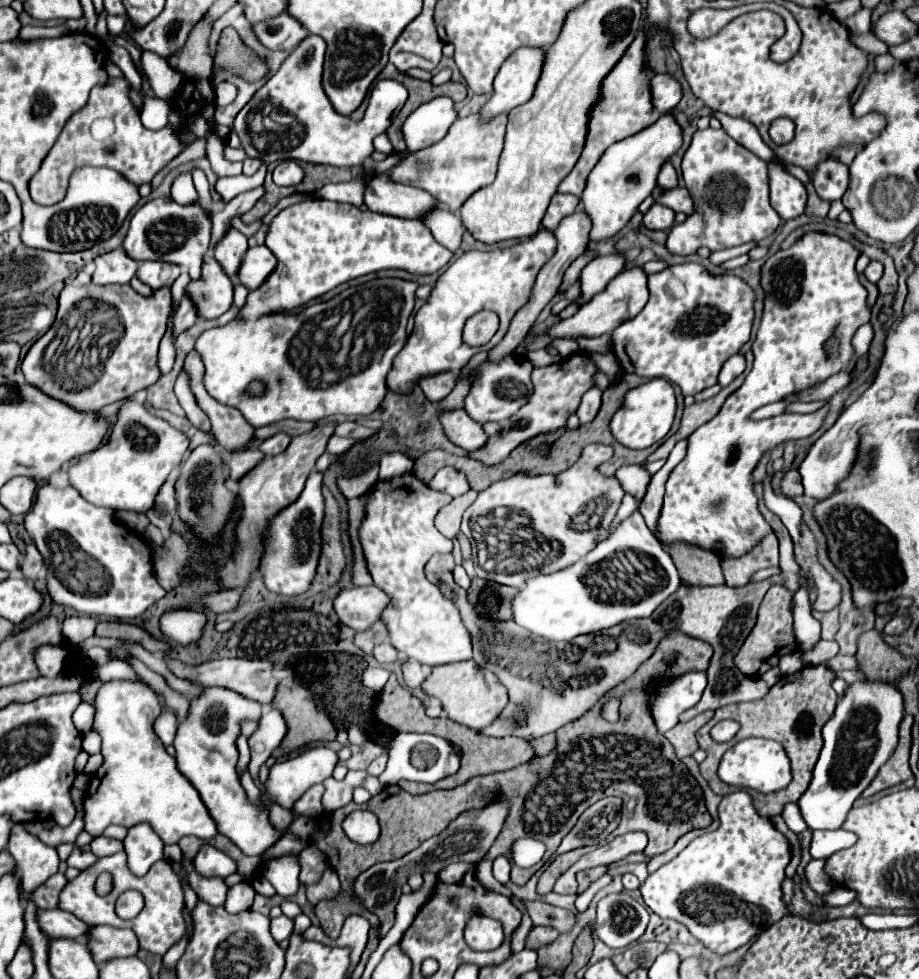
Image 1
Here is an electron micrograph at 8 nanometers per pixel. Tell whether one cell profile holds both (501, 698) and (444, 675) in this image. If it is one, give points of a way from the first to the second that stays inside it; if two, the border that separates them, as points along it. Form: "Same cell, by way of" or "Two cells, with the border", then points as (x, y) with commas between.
Same cell, by way of (493, 693)

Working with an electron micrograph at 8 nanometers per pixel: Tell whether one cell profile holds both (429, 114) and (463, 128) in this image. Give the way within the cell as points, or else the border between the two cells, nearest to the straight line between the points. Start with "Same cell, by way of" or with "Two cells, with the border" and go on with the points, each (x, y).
Two cells, with the border (408, 153), (427, 148), (427, 146), (431, 146), (431, 144), (435, 144), (435, 142), (445, 138), (451, 126), (458, 118)

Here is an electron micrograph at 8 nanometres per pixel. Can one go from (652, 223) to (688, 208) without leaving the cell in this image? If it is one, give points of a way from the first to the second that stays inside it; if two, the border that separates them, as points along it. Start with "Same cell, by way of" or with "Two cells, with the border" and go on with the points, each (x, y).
Two cells, with the border (656, 201), (660, 202), (661, 204), (664, 204), (665, 206), (668, 206), (669, 208), (672, 208), (676, 213)

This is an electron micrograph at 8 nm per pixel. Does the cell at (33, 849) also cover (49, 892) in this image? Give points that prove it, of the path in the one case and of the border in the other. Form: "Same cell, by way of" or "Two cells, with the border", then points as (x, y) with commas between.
Two cells, with the border (33, 898), (33, 895), (36, 891), (38, 891), (39, 886), (41, 886), (41, 884), (44, 884), (51, 876), (55, 875), (58, 872)

